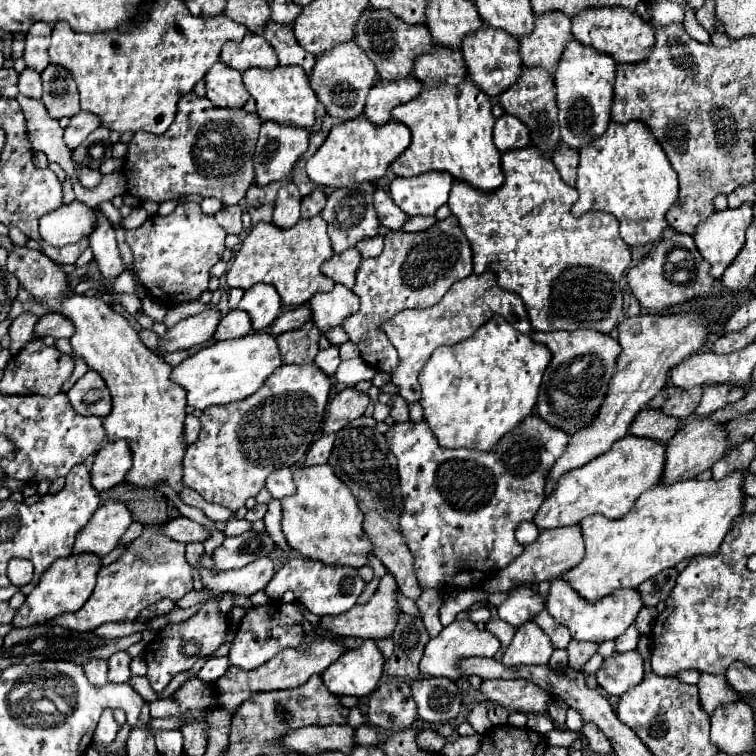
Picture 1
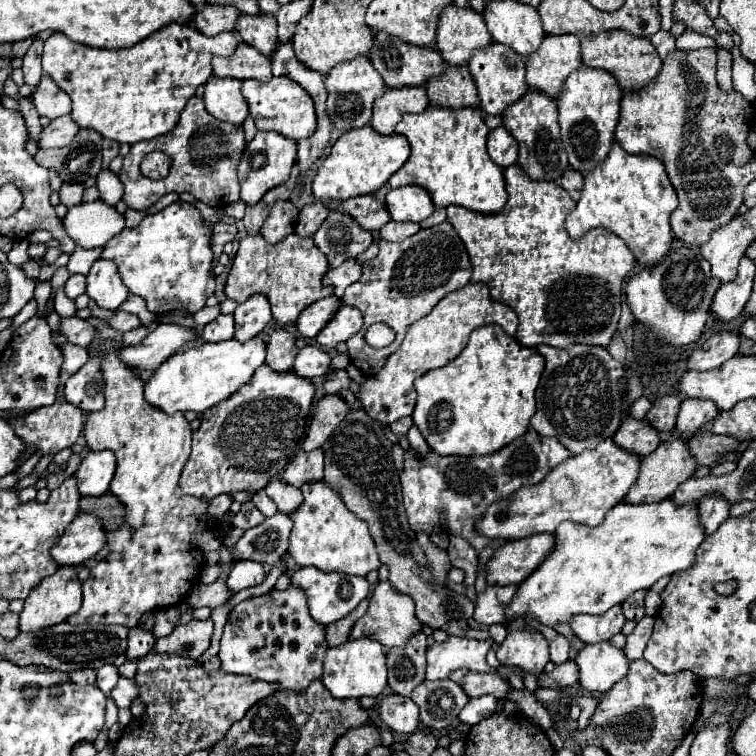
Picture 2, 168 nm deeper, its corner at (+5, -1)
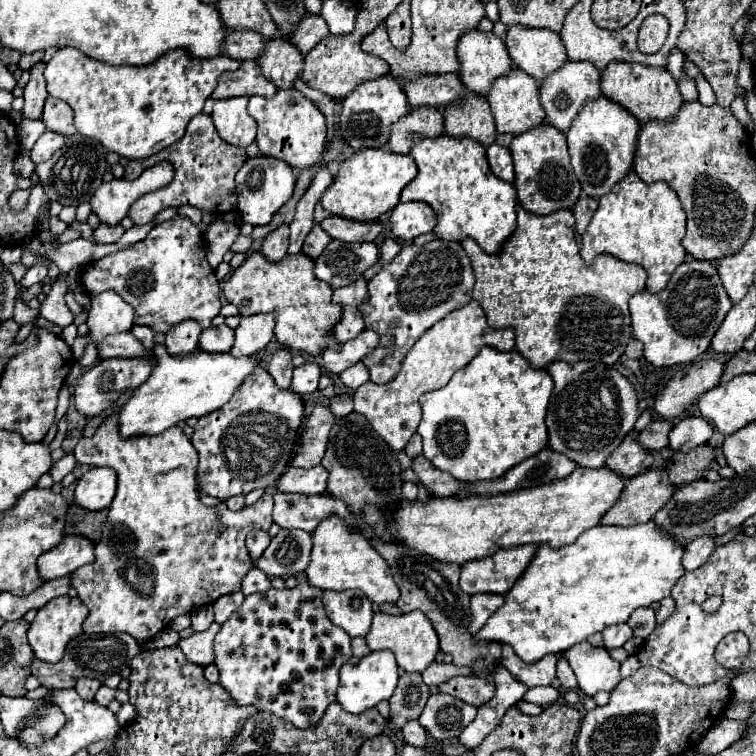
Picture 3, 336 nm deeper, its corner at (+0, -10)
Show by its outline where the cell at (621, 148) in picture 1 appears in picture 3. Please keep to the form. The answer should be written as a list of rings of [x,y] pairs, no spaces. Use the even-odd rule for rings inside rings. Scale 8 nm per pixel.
[[[632,170],[622,182],[618,182],[610,194],[600,198],[600,206],[582,234],[582,258],[586,264],[600,254],[610,254],[622,262],[632,262],[648,272],[646,290],[660,292],[672,272],[686,260],[682,238],[686,234],[686,212],[676,198],[674,190],[666,182],[646,184]]]

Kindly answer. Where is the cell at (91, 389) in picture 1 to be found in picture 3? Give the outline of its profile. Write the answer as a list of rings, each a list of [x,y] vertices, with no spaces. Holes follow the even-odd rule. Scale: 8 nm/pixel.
[[[110,358],[110,360],[100,360],[96,366],[88,368],[76,382],[74,388],[74,406],[80,414],[84,414],[86,418],[98,416],[104,410],[108,410],[108,406],[116,404],[118,398],[126,392],[140,386],[140,382],[144,382],[144,378],[150,376],[150,372],[154,370],[154,362],[152,360],[142,360],[142,358]]]

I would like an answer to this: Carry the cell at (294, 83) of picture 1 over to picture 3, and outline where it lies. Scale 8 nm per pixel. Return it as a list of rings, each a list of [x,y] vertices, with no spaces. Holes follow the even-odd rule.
[[[294,88],[280,90],[274,98],[264,98],[264,96],[250,98],[248,112],[258,124],[256,144],[264,156],[284,160],[288,166],[296,170],[306,170],[322,162],[328,144],[328,128],[324,114],[310,98],[306,98]]]

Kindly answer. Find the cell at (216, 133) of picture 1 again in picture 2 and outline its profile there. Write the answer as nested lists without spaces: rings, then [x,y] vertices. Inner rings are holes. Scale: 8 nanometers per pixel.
[[[191,97],[187,101],[175,129],[163,137],[155,137],[151,141],[139,141],[131,145],[129,155],[123,159],[123,169],[119,179],[125,187],[123,201],[129,209],[145,211],[153,203],[157,203],[167,193],[191,193],[195,199],[207,203],[209,207],[227,207],[239,199],[239,179],[237,179],[237,165],[245,151],[245,133],[243,125],[231,125],[227,121],[219,121],[207,113],[201,97]],[[161,151],[171,157],[169,175],[165,179],[149,179],[141,173],[139,165],[145,155]]]

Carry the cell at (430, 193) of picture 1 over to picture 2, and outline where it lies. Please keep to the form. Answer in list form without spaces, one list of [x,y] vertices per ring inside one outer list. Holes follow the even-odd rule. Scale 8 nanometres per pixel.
[[[403,185],[387,193],[387,211],[393,221],[423,221],[435,211],[435,203],[427,189],[419,185]]]

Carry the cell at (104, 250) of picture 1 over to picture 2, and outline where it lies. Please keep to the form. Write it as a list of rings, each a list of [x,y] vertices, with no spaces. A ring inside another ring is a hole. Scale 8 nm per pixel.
[[[99,257],[93,263],[87,275],[87,295],[101,309],[119,309],[129,293],[119,277],[119,271],[115,269],[115,261],[105,261],[105,257]]]

